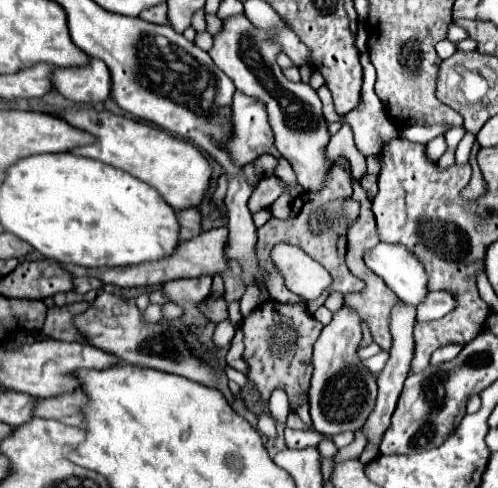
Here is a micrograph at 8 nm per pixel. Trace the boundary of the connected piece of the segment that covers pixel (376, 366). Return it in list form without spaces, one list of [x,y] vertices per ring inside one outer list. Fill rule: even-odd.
[[[380,351],[378,355],[374,355],[374,357],[370,357],[370,359],[366,359],[364,361],[364,365],[368,367],[368,371],[372,371],[372,375],[378,375],[380,371],[382,371],[382,367],[384,367],[384,363],[388,361],[388,353],[386,351]]]

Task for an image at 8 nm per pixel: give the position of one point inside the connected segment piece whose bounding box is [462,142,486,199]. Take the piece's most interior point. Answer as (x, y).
(476, 187)

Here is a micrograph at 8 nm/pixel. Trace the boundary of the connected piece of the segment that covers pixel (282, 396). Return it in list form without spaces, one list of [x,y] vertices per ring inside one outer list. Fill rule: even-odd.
[[[278,387],[278,391],[270,395],[270,415],[272,415],[276,421],[284,423],[286,417],[288,417],[288,413],[290,413],[288,395],[286,395],[284,387]]]

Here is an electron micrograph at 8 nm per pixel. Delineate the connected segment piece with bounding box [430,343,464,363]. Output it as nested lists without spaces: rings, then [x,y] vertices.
[[[448,343],[448,345],[440,347],[440,349],[436,349],[436,353],[432,355],[432,361],[430,361],[430,363],[450,361],[450,359],[454,359],[454,357],[462,351],[462,347],[464,347],[464,345],[458,345],[458,343]]]

